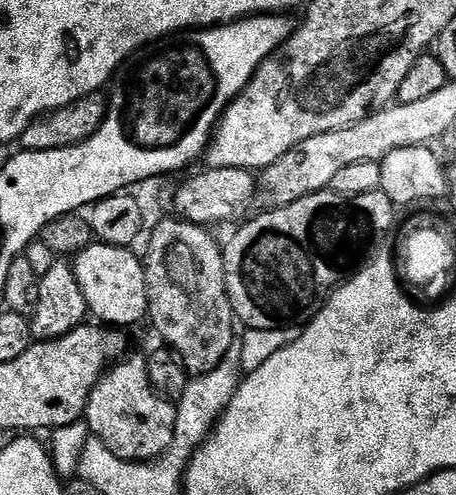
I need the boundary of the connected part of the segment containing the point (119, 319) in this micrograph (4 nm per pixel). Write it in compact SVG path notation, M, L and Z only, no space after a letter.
M92 243L88 249L81 251L73 258L73 268L77 275L77 283L81 283L81 295L85 295L85 303L92 314L100 317L100 322L111 327L124 327L123 325L135 325L139 320L148 316L147 311L147 284L145 283L145 271L142 260L131 254L130 248L122 249L102 243Z

